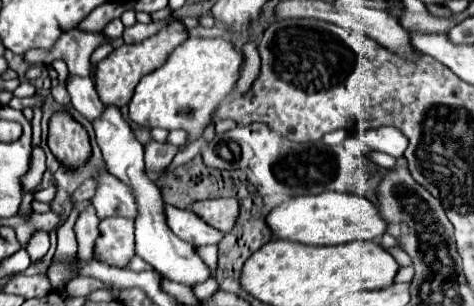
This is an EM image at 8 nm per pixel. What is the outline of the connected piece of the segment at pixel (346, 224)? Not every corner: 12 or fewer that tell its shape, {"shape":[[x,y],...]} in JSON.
{"shape":[[295,196],[267,215],[277,239],[373,241],[387,225],[365,197]]}

